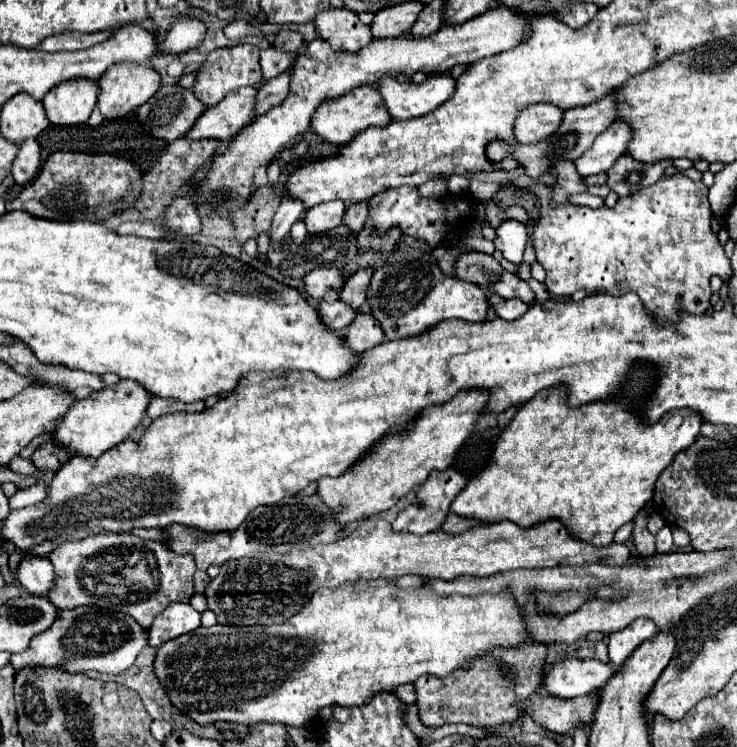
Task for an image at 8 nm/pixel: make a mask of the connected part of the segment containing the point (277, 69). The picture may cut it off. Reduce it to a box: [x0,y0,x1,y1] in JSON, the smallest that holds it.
[261,47,297,83]

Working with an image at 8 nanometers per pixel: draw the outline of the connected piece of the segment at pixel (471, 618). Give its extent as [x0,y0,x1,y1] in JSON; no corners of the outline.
[155,581,531,727]

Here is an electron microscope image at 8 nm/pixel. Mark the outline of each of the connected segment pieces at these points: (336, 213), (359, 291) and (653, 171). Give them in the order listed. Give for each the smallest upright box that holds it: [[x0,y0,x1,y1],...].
[[303,201,345,233],[339,269,373,309],[607,155,665,195]]

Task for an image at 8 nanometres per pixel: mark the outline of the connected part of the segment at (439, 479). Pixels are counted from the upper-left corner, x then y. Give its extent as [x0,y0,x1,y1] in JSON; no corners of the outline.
[393,467,467,535]

